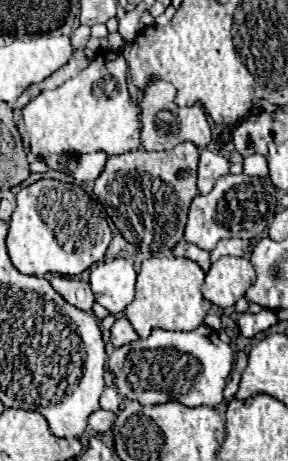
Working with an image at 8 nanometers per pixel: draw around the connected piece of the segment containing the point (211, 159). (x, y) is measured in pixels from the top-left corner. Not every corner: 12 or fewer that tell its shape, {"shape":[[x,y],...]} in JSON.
{"shape":[[200,151],[198,191],[208,193],[230,171],[220,153]]}

